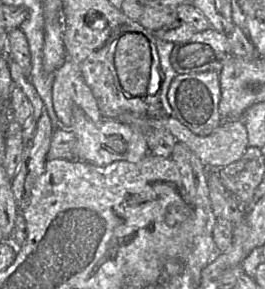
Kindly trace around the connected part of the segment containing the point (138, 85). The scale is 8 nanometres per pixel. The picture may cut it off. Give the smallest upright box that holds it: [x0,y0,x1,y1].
[113,35,152,96]

